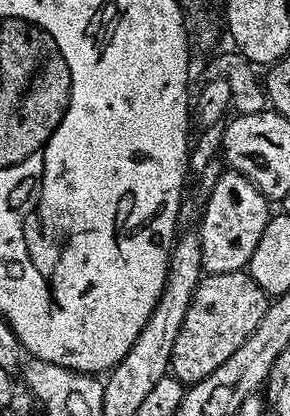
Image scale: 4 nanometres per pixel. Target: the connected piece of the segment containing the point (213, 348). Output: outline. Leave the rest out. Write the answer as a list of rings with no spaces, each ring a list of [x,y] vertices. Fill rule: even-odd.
[[[250,272],[204,275],[189,303],[189,311],[185,311],[185,323],[181,323],[181,331],[177,331],[170,376],[184,383],[194,383],[213,375],[213,371],[217,371],[217,367],[221,367],[221,363],[225,363],[225,359],[229,359],[229,355],[233,355],[233,351],[253,335],[268,304],[267,292],[257,287]]]

